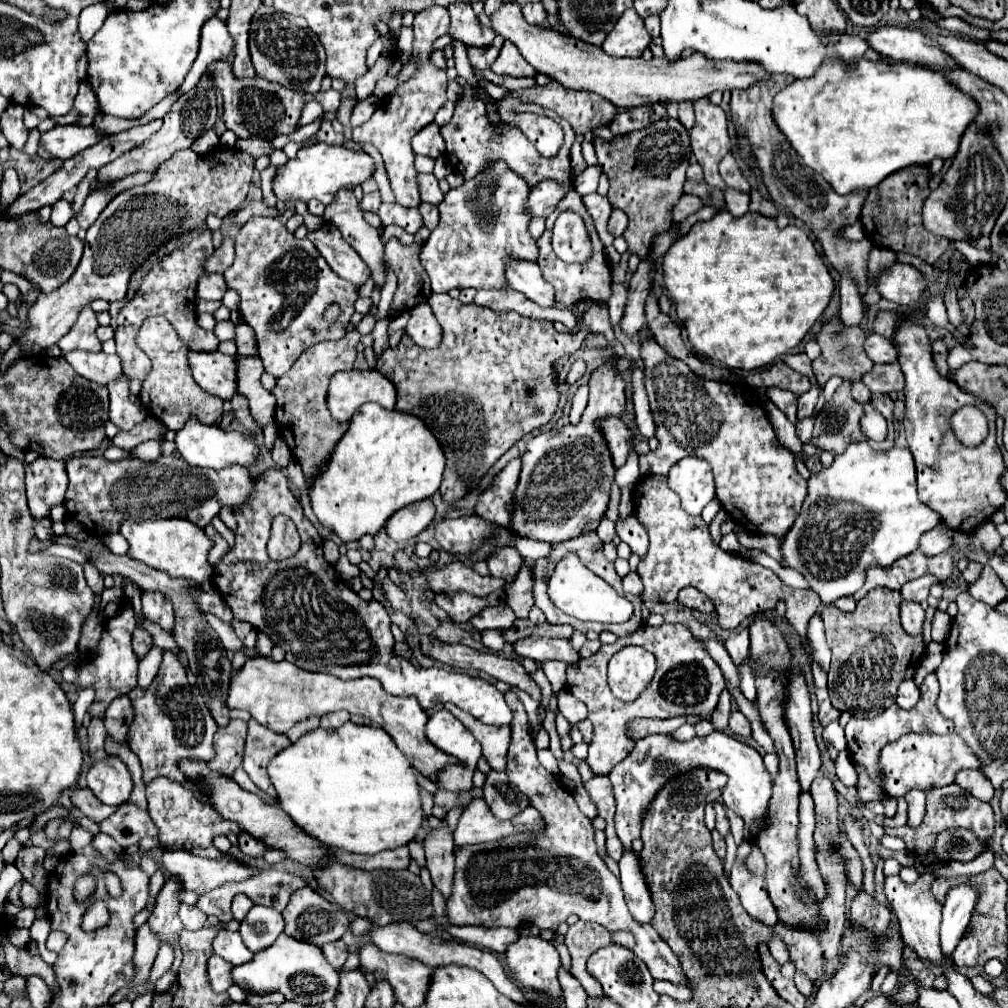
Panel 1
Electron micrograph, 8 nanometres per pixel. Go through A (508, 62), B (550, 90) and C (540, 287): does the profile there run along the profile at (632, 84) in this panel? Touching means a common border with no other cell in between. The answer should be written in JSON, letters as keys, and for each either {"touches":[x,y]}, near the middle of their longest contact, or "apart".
{"A":{"touches":[521,54]},"B":{"touches":[585,91]},"C":"apart"}

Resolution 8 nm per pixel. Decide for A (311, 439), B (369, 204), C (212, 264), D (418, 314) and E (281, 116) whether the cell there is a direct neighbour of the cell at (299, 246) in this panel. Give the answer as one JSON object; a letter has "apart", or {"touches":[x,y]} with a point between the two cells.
{"A":{"touches":[308,348]},"B":"apart","C":{"touches":[234,256]},"D":"apart","E":"apart"}

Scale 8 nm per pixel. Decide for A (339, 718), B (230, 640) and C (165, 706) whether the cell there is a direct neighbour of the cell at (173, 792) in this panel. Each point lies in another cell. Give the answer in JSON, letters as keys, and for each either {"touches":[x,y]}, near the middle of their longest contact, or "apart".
{"A":"apart","B":"apart","C":{"touches":[168,777]}}

